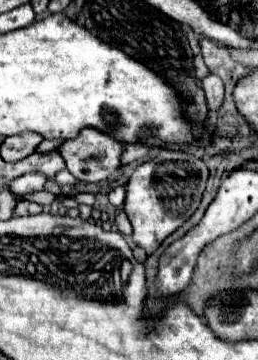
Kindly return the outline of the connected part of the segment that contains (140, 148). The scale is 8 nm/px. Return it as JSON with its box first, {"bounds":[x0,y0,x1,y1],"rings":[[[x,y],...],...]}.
{"bounds":[120,145,148,165],"rings":[[[126,145],[126,149],[124,149],[124,153],[122,153],[122,159],[120,159],[120,163],[122,165],[128,165],[128,163],[132,163],[132,161],[136,161],[136,159],[142,159],[142,157],[146,157],[148,155],[148,147],[144,147],[144,145]]]}

